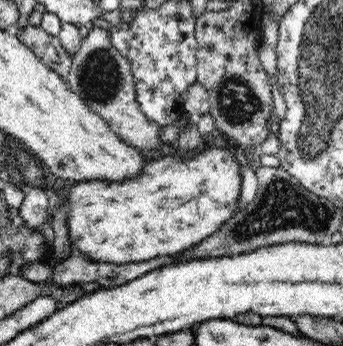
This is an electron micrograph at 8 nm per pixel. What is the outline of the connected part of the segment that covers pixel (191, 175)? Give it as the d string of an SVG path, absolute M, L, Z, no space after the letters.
M208 150L187 161L162 154L139 177L123 183L70 184L65 222L72 253L100 264L134 264L179 254L213 235L236 215L242 182L239 163L229 151Z

